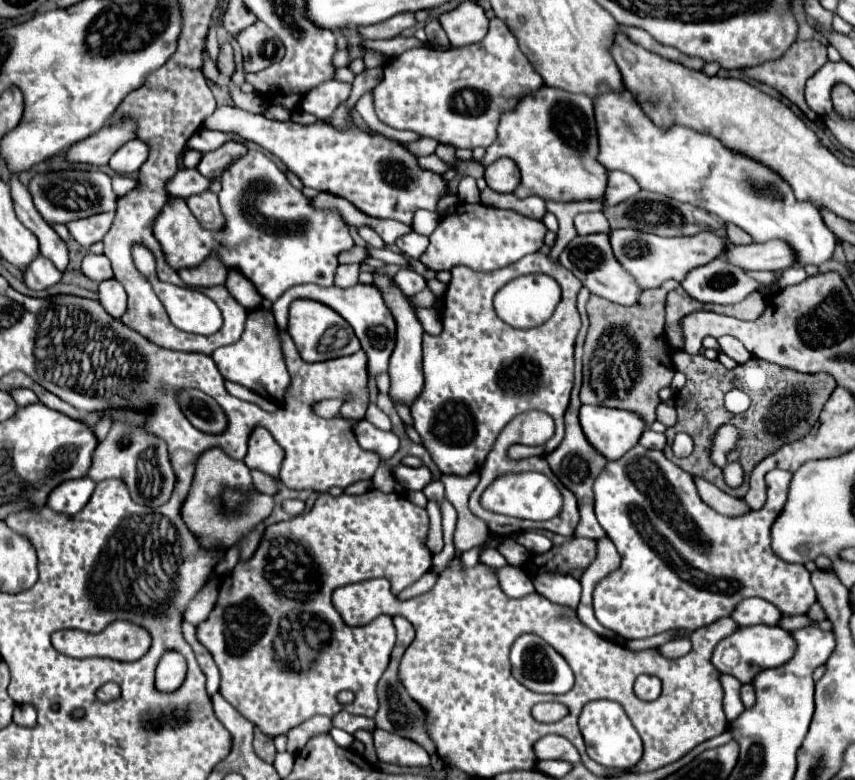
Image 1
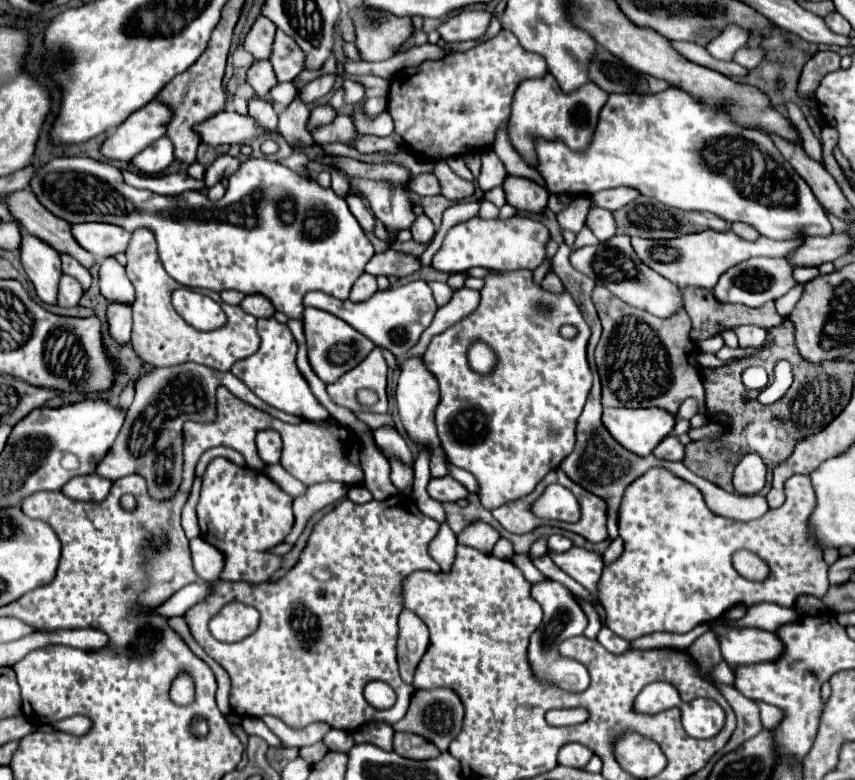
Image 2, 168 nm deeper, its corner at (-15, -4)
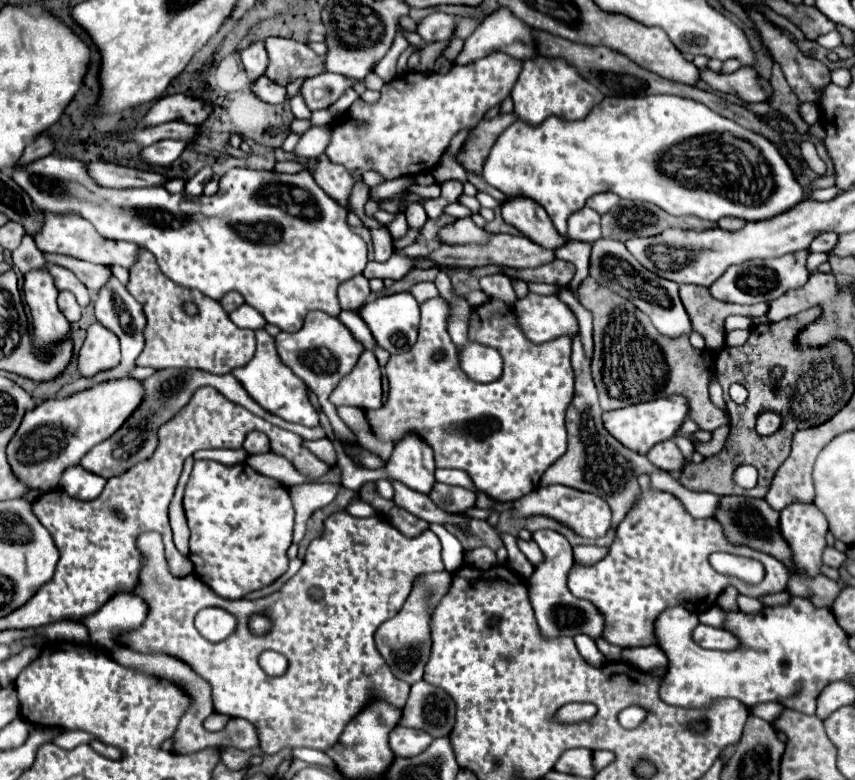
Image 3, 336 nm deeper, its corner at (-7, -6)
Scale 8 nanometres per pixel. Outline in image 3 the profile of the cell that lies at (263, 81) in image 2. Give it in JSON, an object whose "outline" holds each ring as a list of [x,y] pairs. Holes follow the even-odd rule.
{"outline":[[[262,76],[262,80],[256,80],[256,84],[252,84],[252,90],[268,104],[280,104],[286,100],[286,88],[268,80],[266,76]]]}

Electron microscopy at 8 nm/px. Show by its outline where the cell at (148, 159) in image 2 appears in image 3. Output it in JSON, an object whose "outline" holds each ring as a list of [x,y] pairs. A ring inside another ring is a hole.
{"outline":[[[160,140],[160,142],[144,148],[142,158],[148,164],[166,166],[166,164],[172,164],[184,152],[186,146],[188,146],[188,142],[184,142],[184,140]]]}

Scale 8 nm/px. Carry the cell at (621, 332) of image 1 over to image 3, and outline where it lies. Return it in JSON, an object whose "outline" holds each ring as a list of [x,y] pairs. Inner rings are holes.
{"outline":[[[592,276],[582,280],[576,296],[594,318],[594,356],[590,370],[602,410],[616,410],[662,396],[682,394],[690,404],[688,416],[702,430],[714,432],[718,426],[730,422],[728,414],[718,410],[708,398],[710,380],[716,378],[716,352],[692,348],[686,336],[680,340],[660,336],[644,312],[606,286],[600,286]]]}

